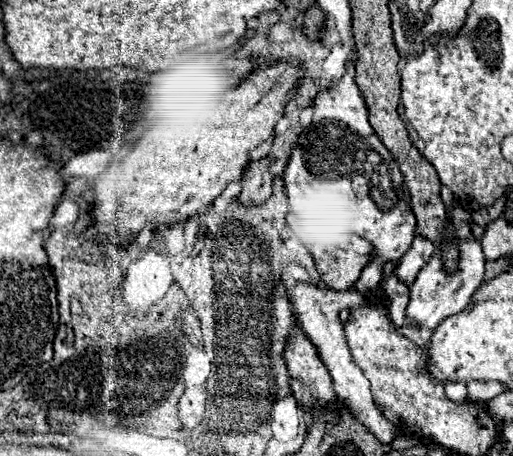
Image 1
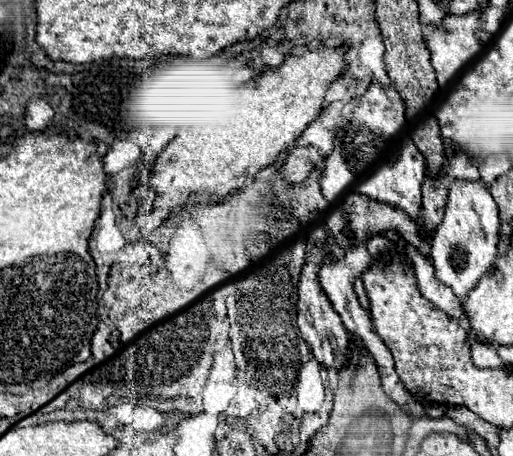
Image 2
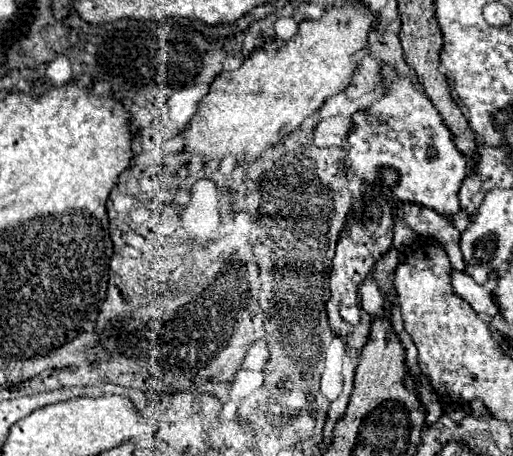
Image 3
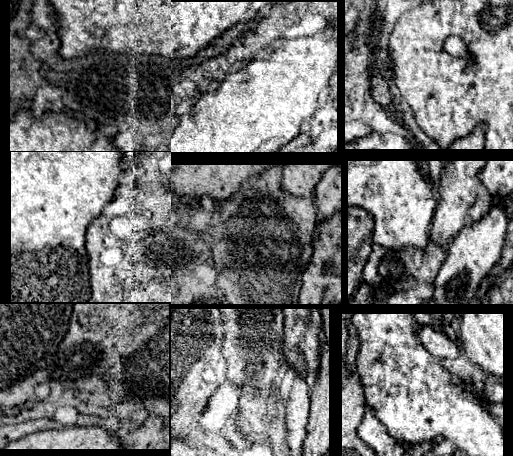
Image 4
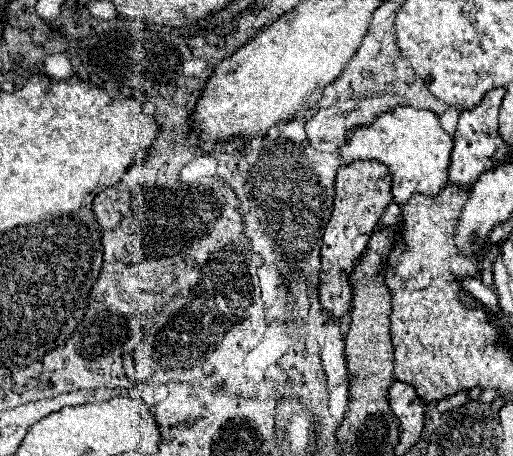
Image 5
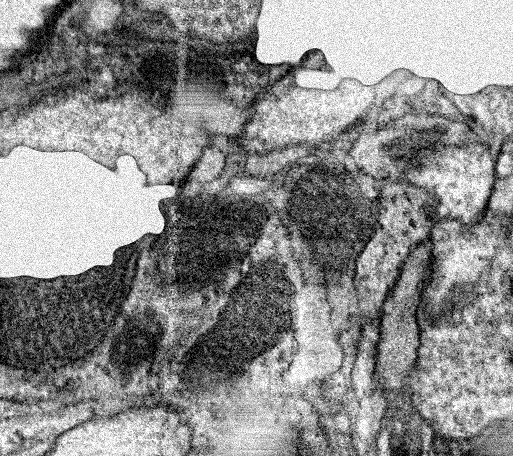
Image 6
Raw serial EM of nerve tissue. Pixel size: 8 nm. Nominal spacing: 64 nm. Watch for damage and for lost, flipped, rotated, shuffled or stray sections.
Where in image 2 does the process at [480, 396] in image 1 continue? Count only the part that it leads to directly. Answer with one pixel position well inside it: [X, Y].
[512, 356]

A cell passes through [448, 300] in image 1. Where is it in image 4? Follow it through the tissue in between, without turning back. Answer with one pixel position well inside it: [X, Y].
[478, 248]

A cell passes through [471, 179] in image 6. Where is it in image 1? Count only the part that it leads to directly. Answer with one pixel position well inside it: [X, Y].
[342, 178]

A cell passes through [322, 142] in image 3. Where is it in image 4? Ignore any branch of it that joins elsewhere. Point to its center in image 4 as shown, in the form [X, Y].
[299, 180]

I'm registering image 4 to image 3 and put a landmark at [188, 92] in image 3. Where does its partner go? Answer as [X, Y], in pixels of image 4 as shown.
[158, 135]

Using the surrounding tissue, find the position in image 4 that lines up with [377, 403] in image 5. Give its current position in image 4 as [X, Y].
[346, 442]

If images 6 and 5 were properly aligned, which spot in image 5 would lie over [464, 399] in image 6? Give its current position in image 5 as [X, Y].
[439, 361]

